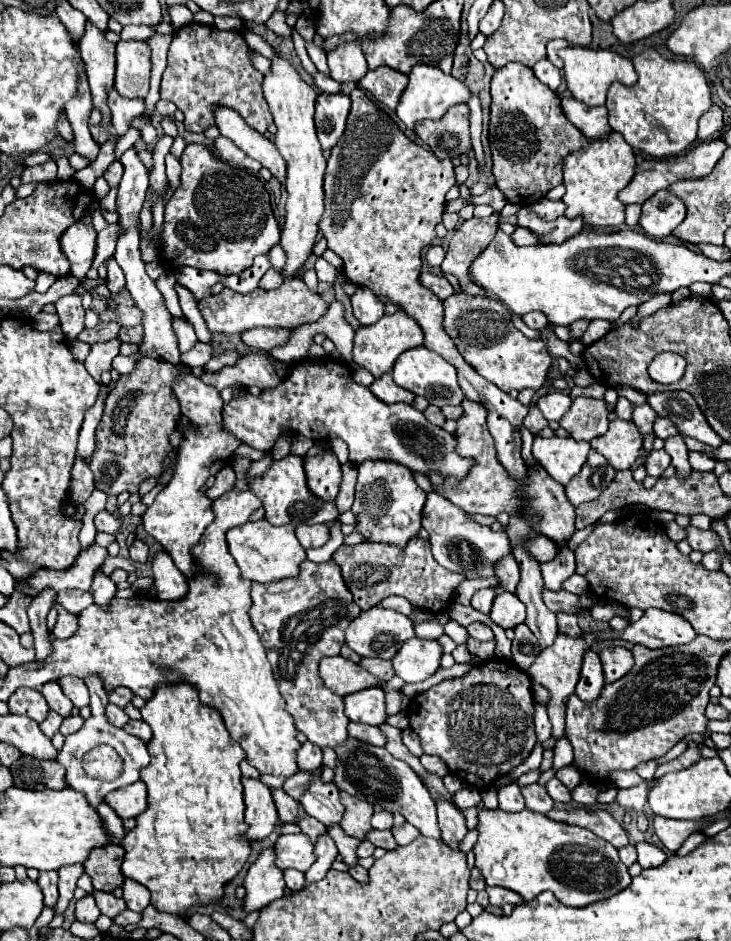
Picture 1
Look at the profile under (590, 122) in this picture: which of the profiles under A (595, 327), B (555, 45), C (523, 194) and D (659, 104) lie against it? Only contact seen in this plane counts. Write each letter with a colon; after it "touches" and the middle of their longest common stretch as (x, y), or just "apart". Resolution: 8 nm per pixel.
A: apart
B: apart
C: touches (569, 120)
D: touches (608, 118)

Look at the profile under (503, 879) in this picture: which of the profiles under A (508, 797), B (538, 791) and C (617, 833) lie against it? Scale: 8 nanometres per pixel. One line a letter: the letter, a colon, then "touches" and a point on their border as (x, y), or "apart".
A: touches (511, 812)
B: touches (534, 812)
C: touches (583, 828)

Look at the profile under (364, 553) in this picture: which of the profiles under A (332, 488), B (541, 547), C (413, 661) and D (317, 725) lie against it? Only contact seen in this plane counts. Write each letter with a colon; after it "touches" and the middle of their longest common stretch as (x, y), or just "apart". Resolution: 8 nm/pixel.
A: apart
B: apart
C: apart
D: touches (345, 584)

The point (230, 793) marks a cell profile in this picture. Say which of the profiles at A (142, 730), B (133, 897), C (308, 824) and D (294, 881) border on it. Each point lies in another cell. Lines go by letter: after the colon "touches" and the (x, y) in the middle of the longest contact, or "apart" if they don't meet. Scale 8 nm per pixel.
A: touches (150, 729)
B: touches (143, 886)
C: apart
D: apart

